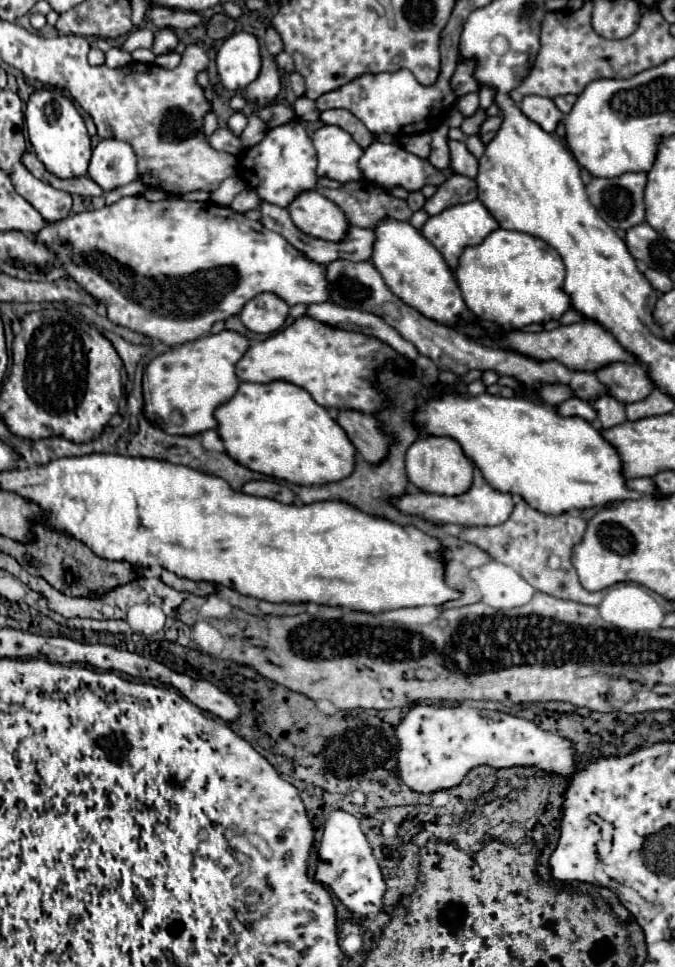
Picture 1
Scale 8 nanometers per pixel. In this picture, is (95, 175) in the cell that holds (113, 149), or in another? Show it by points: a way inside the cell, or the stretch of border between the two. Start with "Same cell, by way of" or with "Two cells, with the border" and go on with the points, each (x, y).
Same cell, by way of (99, 152)

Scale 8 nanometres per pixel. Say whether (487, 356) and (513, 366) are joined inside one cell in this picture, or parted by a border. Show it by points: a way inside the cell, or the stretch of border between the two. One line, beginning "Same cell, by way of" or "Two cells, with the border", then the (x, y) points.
Same cell, by way of (504, 354)

